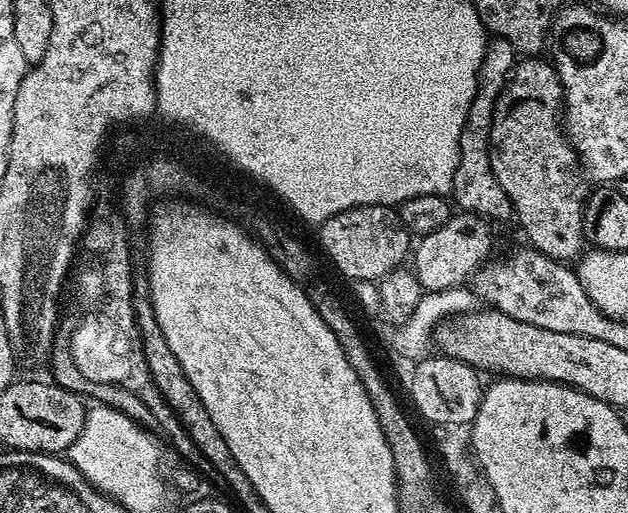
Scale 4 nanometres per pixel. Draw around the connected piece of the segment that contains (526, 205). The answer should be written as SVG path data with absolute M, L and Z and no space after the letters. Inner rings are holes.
M542 58L519 59L514 65L514 70L511 72L505 88L503 88L502 93L498 95L498 101L494 107L494 117L492 118L492 130L490 131L490 161L492 162L492 170L496 174L496 182L502 187L504 194L510 200L513 215L516 217L516 220L518 216L519 226L526 231L526 236L530 239L527 241L529 241L538 252L542 252L548 258L559 262L570 262L570 259L573 261L584 248L584 237L582 235L582 206L584 200L581 195L578 197L578 180L574 177L574 168L576 172L576 153L574 147L570 145L570 141L564 131L563 121L560 119L560 113L564 108L562 83L560 82L558 71L555 70L553 63L546 58L543 58L543 60L538 59Z

